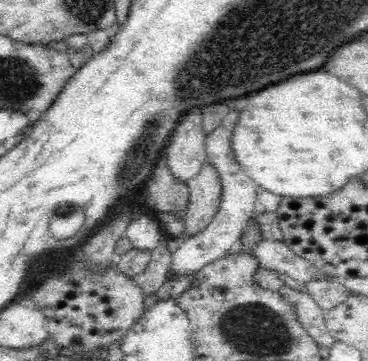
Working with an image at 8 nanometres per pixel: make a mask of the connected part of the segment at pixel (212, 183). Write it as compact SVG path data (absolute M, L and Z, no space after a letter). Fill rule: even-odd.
M208 159L203 163L200 172L194 177L188 178L186 182L190 190L190 205L188 205L188 213L186 213L186 219L184 219L186 235L182 236L182 239L196 235L202 229L206 229L208 224L214 219L222 199L220 174L218 174L217 168Z

